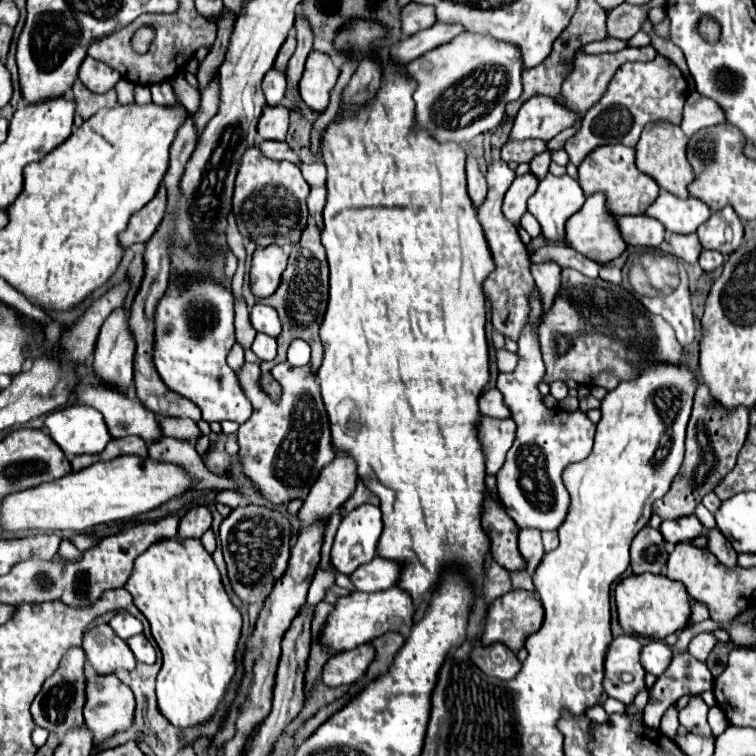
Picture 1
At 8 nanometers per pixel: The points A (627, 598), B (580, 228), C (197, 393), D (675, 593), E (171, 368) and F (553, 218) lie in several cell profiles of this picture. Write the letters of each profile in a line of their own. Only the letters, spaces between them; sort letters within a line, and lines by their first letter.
A D
B
C E
F

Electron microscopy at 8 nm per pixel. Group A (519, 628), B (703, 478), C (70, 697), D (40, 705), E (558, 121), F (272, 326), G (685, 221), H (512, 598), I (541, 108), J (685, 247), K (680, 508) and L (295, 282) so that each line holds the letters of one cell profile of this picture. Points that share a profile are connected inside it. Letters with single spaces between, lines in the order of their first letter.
A H
B K
C D
E I
F
G
J
L

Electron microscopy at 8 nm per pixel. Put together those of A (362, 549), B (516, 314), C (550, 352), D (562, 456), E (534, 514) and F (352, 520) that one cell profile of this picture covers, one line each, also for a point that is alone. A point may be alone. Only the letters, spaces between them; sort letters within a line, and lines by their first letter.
A F
B
C
D E

